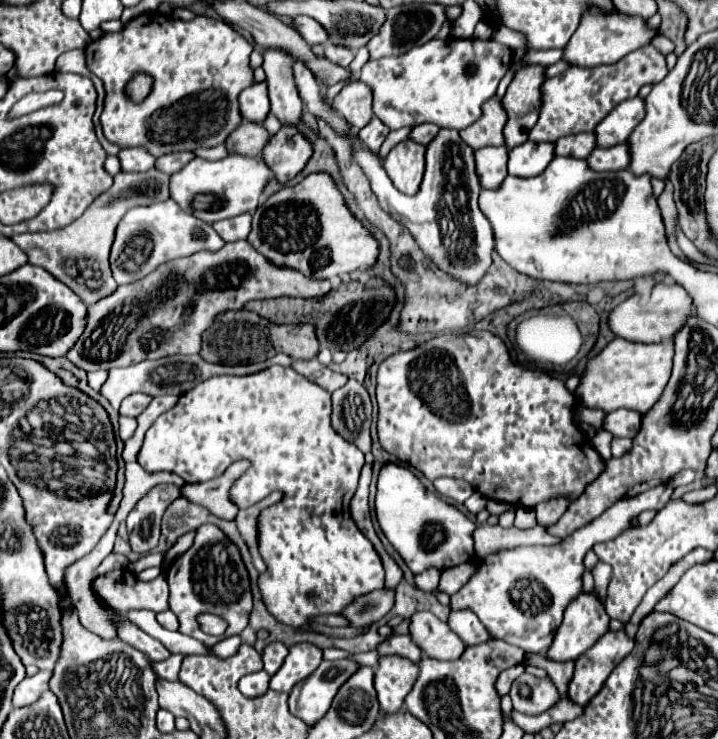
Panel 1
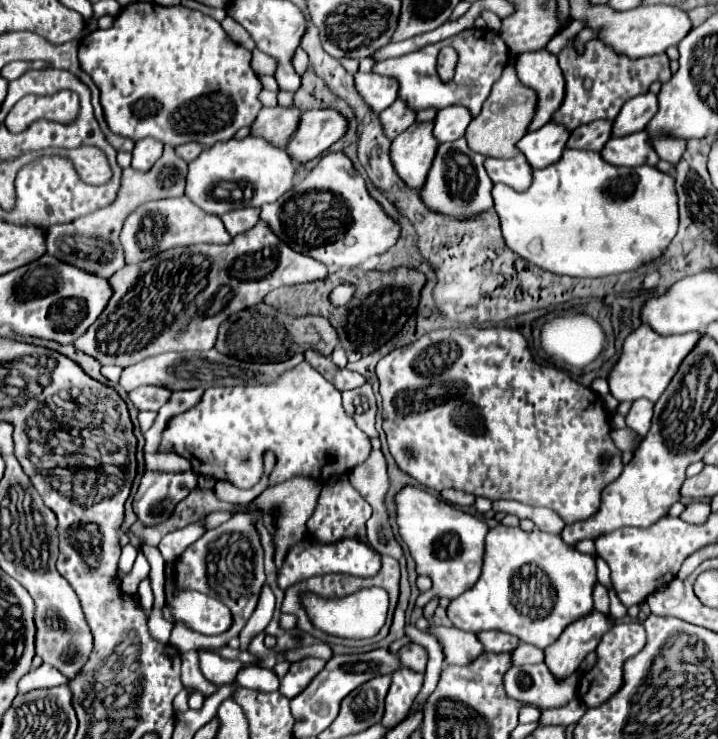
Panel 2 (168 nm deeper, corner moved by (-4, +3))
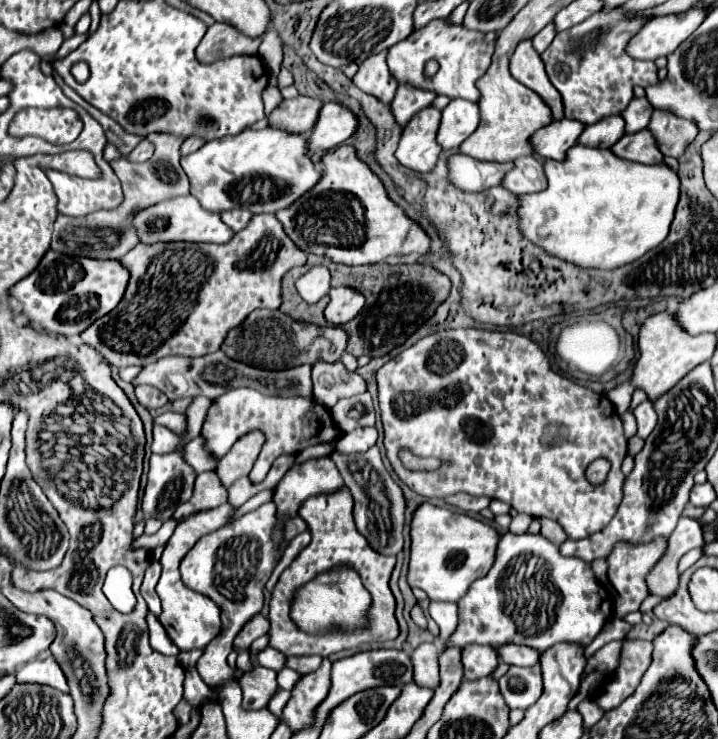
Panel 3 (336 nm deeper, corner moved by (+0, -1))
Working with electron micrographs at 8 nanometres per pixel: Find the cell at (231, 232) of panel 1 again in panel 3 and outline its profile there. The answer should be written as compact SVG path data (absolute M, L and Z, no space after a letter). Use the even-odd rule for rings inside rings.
M224 210L224 212L220 212L220 218L234 232L240 232L248 224L248 220L252 218L252 214L248 210Z

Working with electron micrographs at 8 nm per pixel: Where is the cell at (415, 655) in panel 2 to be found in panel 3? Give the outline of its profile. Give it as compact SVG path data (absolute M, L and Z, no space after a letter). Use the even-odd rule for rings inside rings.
M420 644L412 652L412 662L414 662L414 682L424 688L436 688L440 686L440 676L438 676L438 656L440 650L436 644Z

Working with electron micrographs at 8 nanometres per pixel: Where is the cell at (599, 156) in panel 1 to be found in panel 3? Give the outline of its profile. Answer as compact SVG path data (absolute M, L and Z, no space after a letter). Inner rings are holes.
M648 128L636 134L626 134L612 146L612 152L624 160L632 160L640 164L660 164L664 160L660 148L656 146L656 138Z

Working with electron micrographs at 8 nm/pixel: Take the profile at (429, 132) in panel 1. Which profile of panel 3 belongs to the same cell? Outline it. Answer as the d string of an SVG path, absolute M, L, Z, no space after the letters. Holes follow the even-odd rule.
M452 100L442 110L438 144L444 146L444 150L458 148L478 128L478 120L478 104L470 100Z

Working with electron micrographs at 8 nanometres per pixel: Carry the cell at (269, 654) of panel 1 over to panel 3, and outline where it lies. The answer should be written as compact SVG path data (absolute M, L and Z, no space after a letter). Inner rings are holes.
M284 668L278 672L278 682L280 682L280 688L284 690L292 690L292 686L296 686L298 680L300 680L300 674L292 668Z

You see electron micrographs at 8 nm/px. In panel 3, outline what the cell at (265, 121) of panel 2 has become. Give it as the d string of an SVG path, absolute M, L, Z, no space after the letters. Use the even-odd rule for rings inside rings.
M296 96L292 100L282 100L280 106L268 116L270 126L284 128L288 132L300 132L310 134L318 112L322 108L322 102L308 96Z

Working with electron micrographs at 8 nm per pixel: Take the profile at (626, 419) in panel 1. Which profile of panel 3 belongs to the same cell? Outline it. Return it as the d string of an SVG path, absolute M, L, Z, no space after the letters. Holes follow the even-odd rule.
M650 400L648 402L642 402L640 406L634 408L634 416L638 420L638 436L640 438L648 438L650 432L654 430L654 426L656 426L656 422L658 422L654 404Z

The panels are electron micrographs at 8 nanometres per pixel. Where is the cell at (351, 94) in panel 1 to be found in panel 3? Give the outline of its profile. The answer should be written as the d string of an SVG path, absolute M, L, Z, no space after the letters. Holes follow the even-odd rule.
M386 52L368 56L360 64L360 68L354 76L354 84L360 90L364 90L366 94L372 94L372 96L380 98L382 102L390 104L394 98L394 92L398 88L398 82L396 82L396 78L392 78L392 74L386 66Z

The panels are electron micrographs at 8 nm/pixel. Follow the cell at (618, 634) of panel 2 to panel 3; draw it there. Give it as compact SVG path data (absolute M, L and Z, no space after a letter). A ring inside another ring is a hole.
M628 640L620 656L620 666L612 674L612 680L602 686L594 700L604 708L612 710L620 706L640 684L644 670L650 666L652 642L646 640Z

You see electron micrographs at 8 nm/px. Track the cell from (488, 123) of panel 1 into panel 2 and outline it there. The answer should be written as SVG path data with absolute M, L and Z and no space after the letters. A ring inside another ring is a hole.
M508 64L500 76L500 80L492 86L488 100L484 102L482 112L470 122L466 130L466 140L472 150L478 150L484 156L492 158L512 158L518 154L516 142L526 134L526 128L534 116L536 94L534 90L522 86L516 78L514 64Z

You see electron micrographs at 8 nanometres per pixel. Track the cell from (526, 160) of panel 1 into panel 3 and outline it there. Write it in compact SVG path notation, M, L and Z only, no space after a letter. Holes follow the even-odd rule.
M554 120L552 124L540 128L532 136L532 146L534 154L542 158L554 158L554 160L564 160L566 150L576 144L576 138L582 134L586 126L576 120Z

